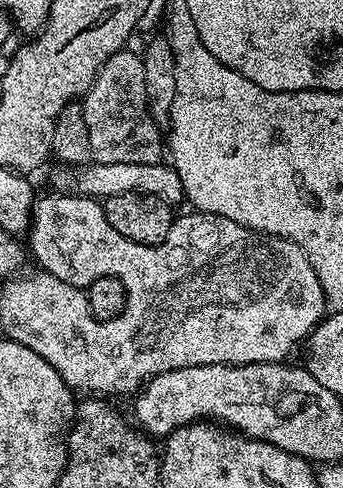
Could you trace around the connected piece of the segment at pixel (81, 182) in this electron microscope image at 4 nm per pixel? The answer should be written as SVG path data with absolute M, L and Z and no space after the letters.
M89 161L83 165L56 165L52 171L51 190L66 195L83 195L88 199L99 201L118 197L118 193L146 193L166 201L169 205L185 202L178 173L164 161L150 165L122 165L95 161Z

